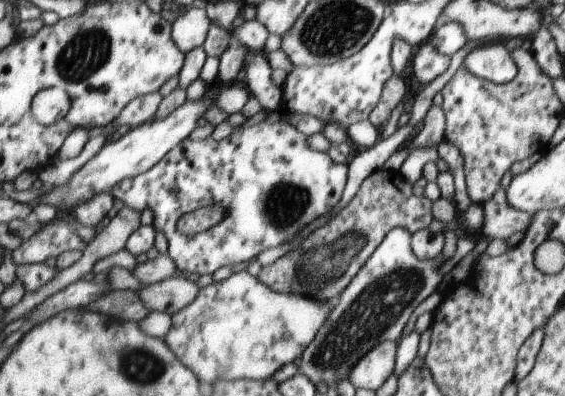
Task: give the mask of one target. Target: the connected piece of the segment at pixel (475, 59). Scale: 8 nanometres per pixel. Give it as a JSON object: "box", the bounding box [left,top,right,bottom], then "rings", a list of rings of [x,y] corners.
{"box":[463,42,516,84],"rings":[[[504,42],[478,46],[463,60],[464,68],[475,77],[494,84],[508,83],[516,75],[516,67]]]}

